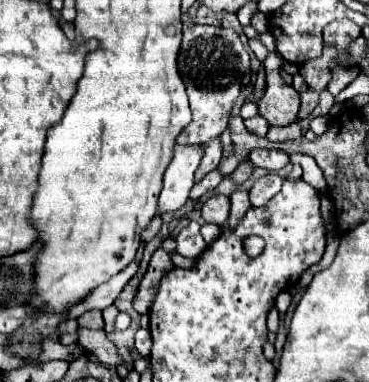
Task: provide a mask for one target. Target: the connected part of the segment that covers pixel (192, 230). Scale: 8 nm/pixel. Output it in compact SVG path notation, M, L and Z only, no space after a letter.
M194 220L184 230L180 230L180 234L174 240L176 240L176 252L192 260L206 248L206 242L200 234L200 224Z

